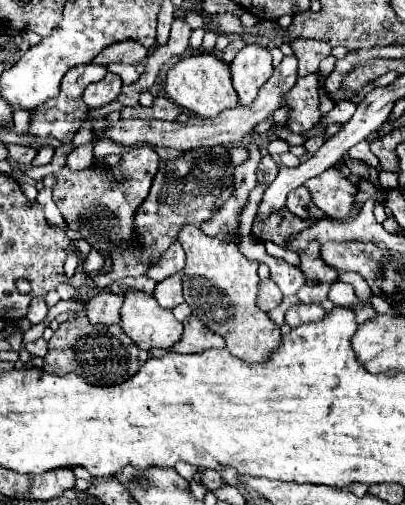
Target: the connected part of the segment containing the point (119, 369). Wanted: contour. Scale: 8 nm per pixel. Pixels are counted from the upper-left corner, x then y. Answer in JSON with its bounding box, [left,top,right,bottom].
[43,314,149,386]

